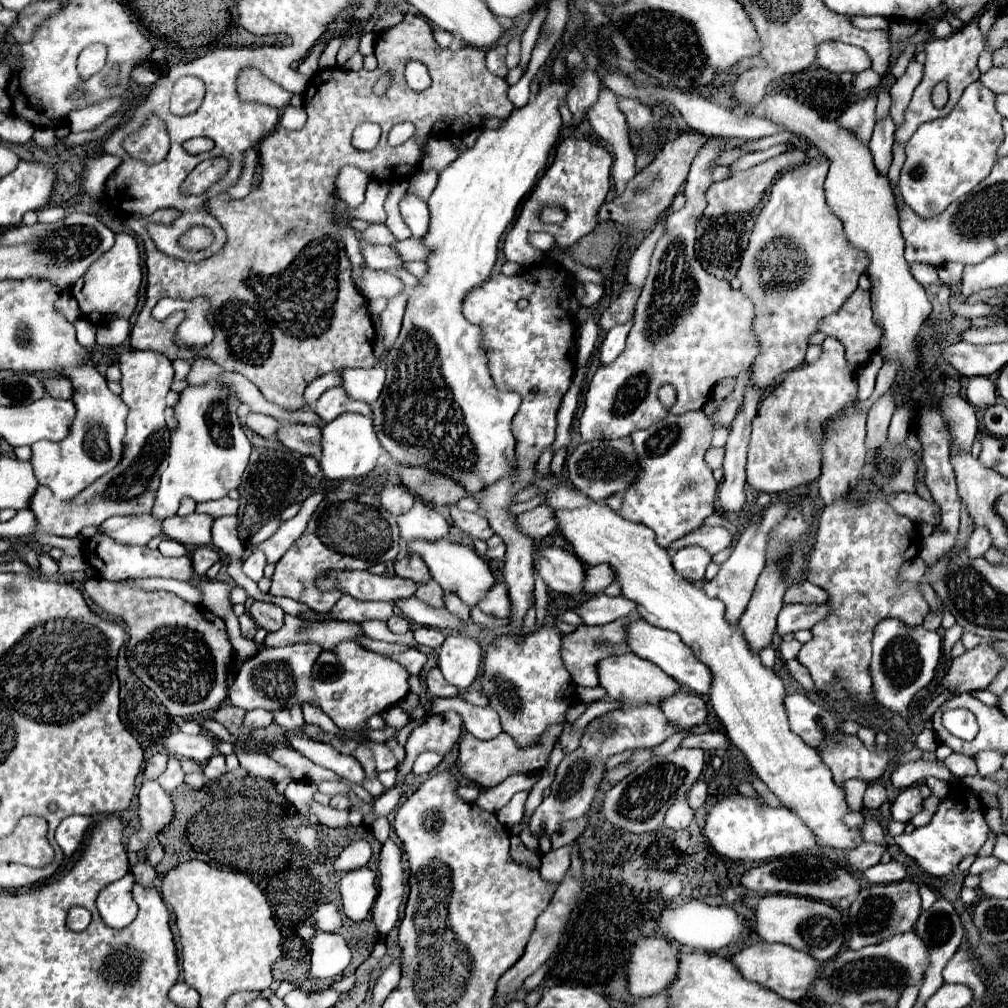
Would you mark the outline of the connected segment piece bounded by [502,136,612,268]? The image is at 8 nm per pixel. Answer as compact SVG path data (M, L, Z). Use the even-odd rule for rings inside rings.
M566 136L558 142L556 146L556 154L554 154L554 162L550 164L550 168L544 172L544 176L538 180L538 184L534 186L534 190L530 192L530 196L526 198L526 202L522 204L522 210L516 218L516 222L512 224L512 228L508 230L506 238L504 238L504 256L508 262L516 262L522 268L540 262L538 252L528 244L528 236L532 232L548 232L554 236L554 246L558 250L566 250L572 244L576 244L582 236L586 236L588 232L594 230L588 228L588 212L590 212L590 204L594 200L594 216L598 212L598 208L602 206L606 192L610 188L610 168L612 168L612 156L606 148L596 146L588 140L578 140L572 136ZM548 204L556 204L562 206L568 212L568 218L564 220L562 226L556 224L542 224L538 220L540 210Z

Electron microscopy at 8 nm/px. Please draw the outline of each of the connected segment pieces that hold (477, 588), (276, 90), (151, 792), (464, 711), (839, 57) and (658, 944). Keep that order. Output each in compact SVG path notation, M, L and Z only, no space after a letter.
M412 540L406 544L406 554L414 556L418 554L428 570L430 570L430 576L446 590L446 592L452 592L456 594L464 604L468 604L470 608L476 606L476 602L480 600L480 596L484 596L484 590L488 590L488 586L492 586L494 582L494 576L490 572L490 566L484 558L480 558L474 548L470 546L464 546L464 544L456 544L456 542L450 542L450 540L436 540L436 542L426 542L426 540Z
M243 69L237 81L238 94L242 101L268 104L278 110L290 104L293 94L278 84L263 77L256 69Z
M144 780L138 792L138 816L142 828L134 836L130 836L126 844L128 852L146 848L150 838L156 836L158 830L162 830L172 820L172 800L156 780Z
M430 694L426 696L432 700L434 714L444 713L445 710L458 712L464 720L464 728L478 740L492 740L502 732L500 718L492 708L474 706L462 698L438 698Z
M822 42L818 48L816 62L834 74L860 74L870 68L870 58L858 46L842 42Z
M640 938L632 944L626 968L626 984L632 996L644 998L664 990L678 966L678 952L666 938Z

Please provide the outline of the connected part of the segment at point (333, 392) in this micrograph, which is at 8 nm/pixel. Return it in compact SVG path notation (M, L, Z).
M340 386L330 388L330 390L326 390L320 396L318 402L316 402L316 406L314 406L314 412L320 418L320 422L318 422L320 428L324 424L328 424L330 420L334 420L336 416L344 414L344 412L358 412L358 414L364 414L364 416L370 416L372 414L372 410L370 410L370 406L366 402L348 398L344 394L344 388L340 388Z

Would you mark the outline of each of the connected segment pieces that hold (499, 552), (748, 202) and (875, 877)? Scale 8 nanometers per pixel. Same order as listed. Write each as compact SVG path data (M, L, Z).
M494 536L492 540L488 540L488 552L486 552L488 560L502 560L504 554L506 554L506 546L500 536Z
M790 150L790 152L784 152L780 156L774 156L774 158L766 160L762 164L756 164L756 166L744 170L744 172L736 172L736 174L732 174L732 178L728 178L724 182L714 182L708 188L708 192L706 192L706 196L708 196L708 208L706 208L704 216L706 218L718 218L718 216L724 216L728 212L730 214L736 214L738 212L740 216L750 214L760 204L764 192L770 188L770 184L776 178L776 174L780 170L784 170L784 168L794 168L794 166L804 164L806 158L808 158L806 150Z
M888 862L888 864L876 864L872 868L868 868L864 872L864 878L870 882L870 884L890 884L890 882L900 882L908 876L906 872L906 866L902 862Z

